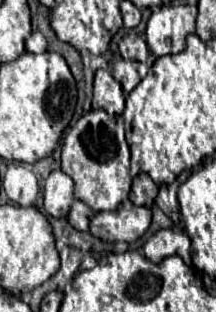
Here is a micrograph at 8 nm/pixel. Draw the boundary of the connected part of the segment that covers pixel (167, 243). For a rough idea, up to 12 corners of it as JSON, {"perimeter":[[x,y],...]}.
{"perimeter":[[158,230],[144,254],[158,264],[180,256],[190,264],[190,238],[184,232]]}

